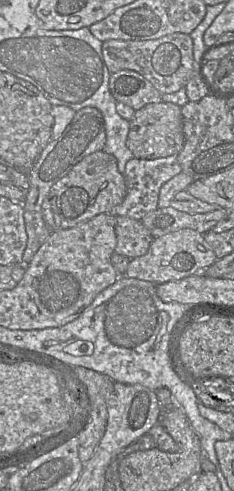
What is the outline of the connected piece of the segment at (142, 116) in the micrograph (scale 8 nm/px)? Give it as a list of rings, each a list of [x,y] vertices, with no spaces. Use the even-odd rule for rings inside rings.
[[[170,102],[150,103],[135,111],[129,120],[126,145],[135,158],[154,160],[178,155],[184,146],[181,107]]]

